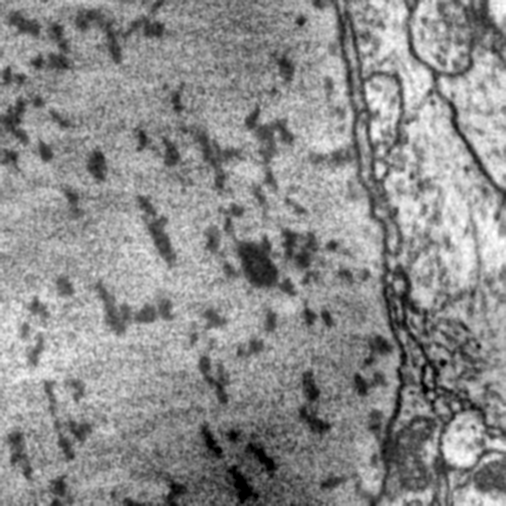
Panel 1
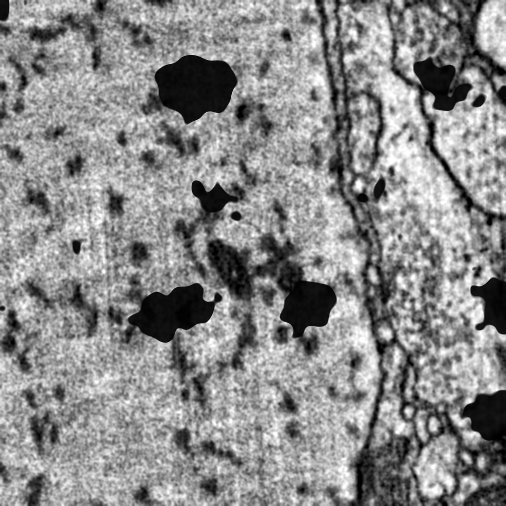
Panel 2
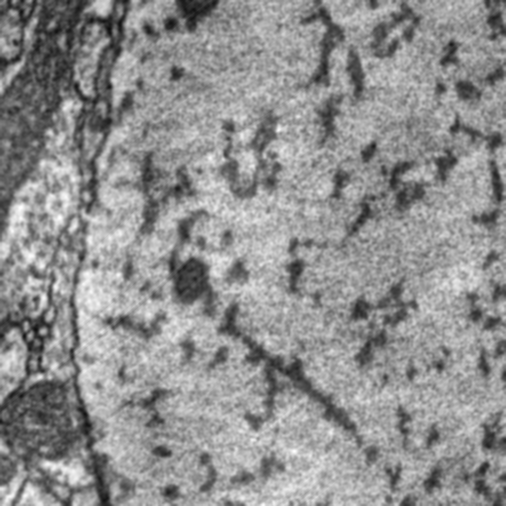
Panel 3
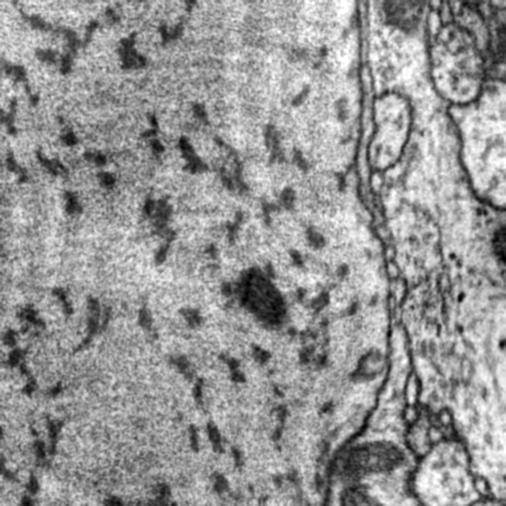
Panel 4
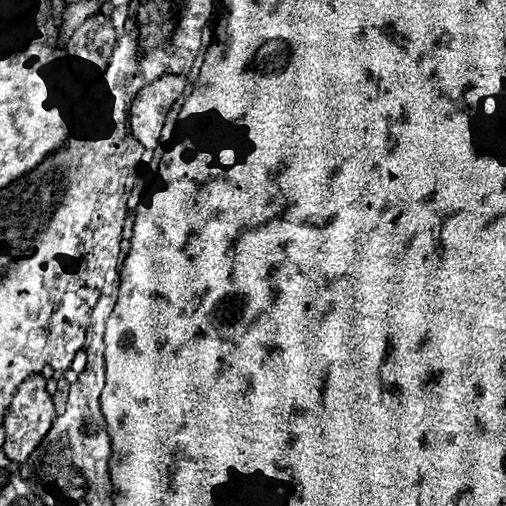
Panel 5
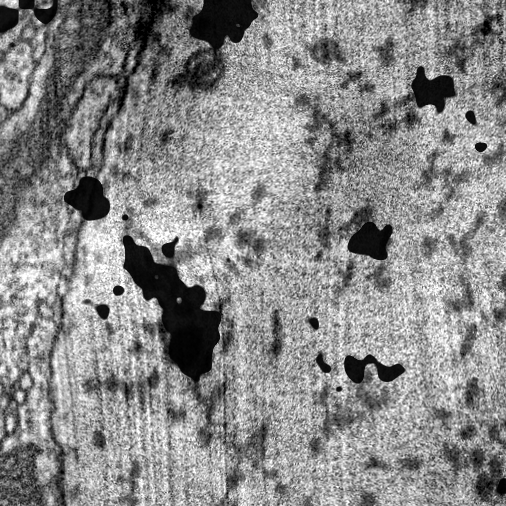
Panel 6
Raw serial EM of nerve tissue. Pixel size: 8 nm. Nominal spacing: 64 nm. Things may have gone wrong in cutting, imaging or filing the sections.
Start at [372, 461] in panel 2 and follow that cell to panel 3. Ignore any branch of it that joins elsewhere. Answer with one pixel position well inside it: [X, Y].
[43, 420]

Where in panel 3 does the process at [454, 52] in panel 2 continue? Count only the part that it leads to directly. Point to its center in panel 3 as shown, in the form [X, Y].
[6, 36]

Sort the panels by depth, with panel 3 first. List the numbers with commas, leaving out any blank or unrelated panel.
3, 6, 5, 4, 1, 2

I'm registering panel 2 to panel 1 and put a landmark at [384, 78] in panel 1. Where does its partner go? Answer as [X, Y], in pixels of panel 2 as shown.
[369, 96]

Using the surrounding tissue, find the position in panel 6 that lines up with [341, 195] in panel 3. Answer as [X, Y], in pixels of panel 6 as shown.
[324, 274]

